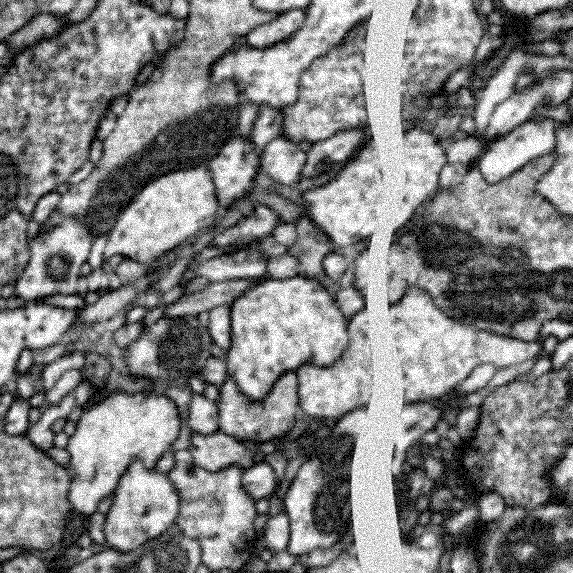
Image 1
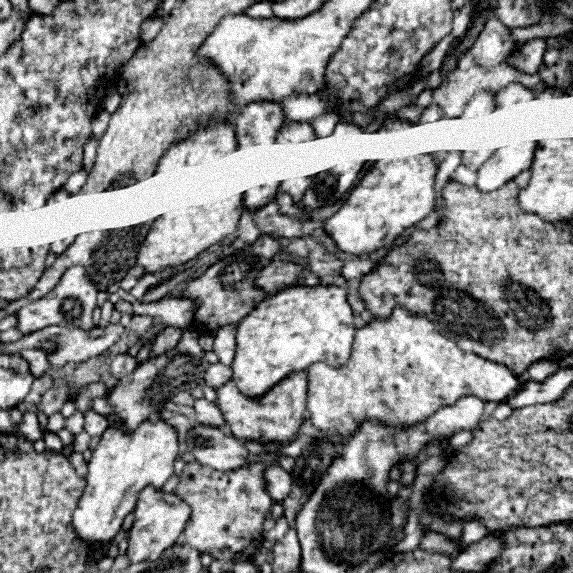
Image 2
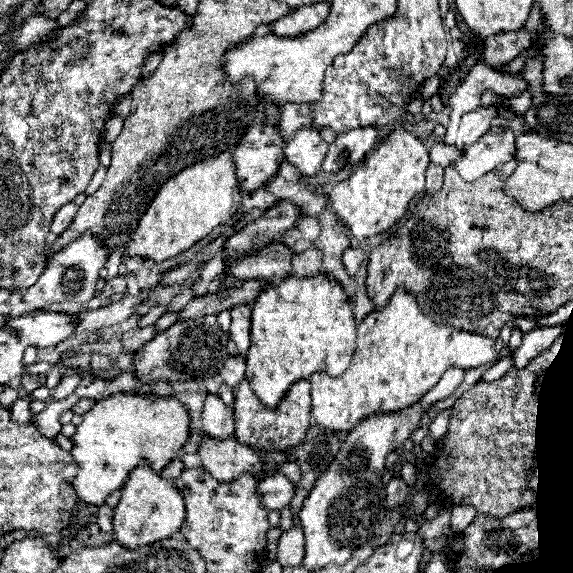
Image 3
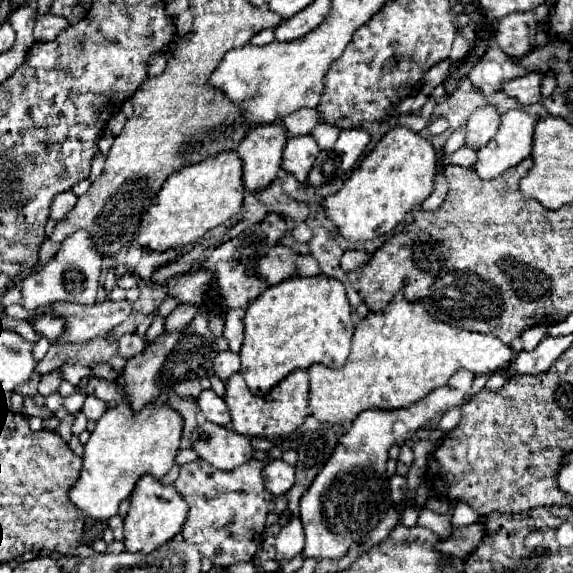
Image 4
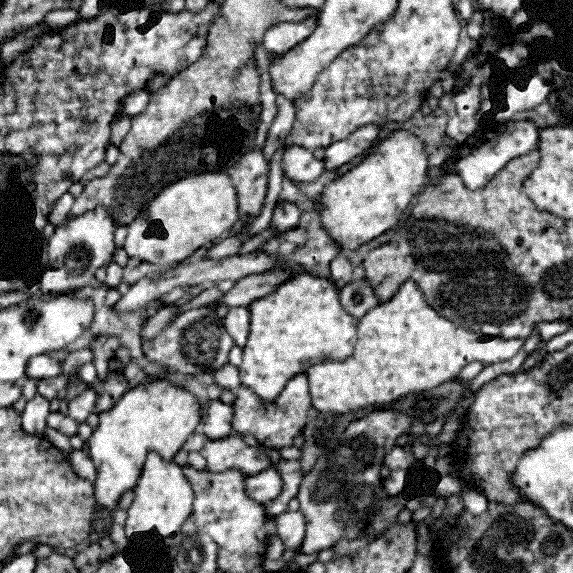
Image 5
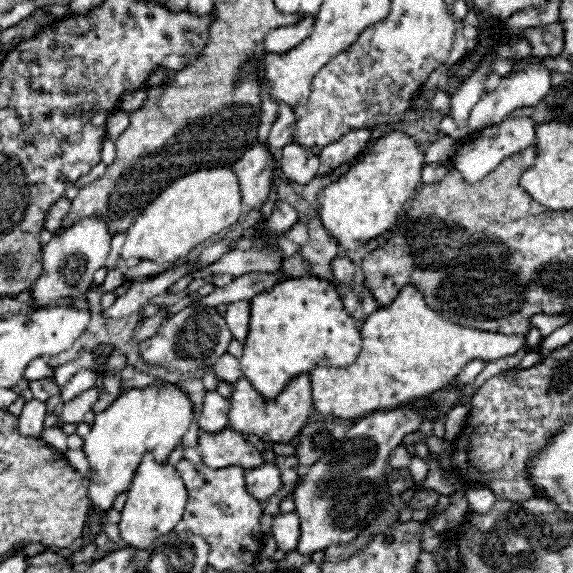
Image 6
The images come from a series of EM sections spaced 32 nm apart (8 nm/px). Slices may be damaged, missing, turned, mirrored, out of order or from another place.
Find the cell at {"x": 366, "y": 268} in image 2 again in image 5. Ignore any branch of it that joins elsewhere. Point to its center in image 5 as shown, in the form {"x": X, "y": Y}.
{"x": 342, "y": 269}

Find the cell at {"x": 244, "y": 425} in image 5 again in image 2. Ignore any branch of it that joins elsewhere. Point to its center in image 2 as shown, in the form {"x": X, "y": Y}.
{"x": 274, "y": 417}

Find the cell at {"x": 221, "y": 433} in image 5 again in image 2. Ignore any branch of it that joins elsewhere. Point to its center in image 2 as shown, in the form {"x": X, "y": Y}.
{"x": 207, "y": 412}

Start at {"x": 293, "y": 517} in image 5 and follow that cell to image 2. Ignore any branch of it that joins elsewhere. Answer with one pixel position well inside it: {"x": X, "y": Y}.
{"x": 287, "y": 556}

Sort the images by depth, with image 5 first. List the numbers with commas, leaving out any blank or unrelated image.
5, 6, 1, 3, 4, 2

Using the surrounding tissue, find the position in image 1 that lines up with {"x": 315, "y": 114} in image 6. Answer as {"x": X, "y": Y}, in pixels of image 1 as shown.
{"x": 303, "y": 111}

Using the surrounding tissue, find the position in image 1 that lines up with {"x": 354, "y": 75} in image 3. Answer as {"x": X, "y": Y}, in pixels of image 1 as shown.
{"x": 335, "y": 75}

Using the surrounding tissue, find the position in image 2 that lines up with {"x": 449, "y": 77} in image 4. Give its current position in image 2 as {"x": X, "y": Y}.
{"x": 449, "y": 58}

